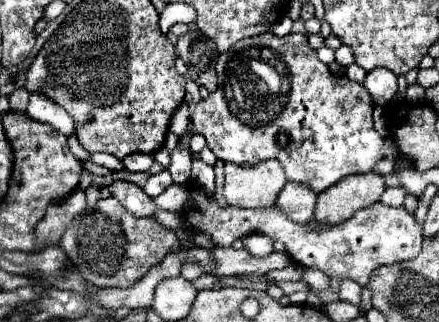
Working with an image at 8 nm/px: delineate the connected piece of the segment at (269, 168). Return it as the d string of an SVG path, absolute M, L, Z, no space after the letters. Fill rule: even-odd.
M263 161L263 165L255 165L255 169L225 163L223 195L233 207L271 207L285 183L287 179L279 161Z

